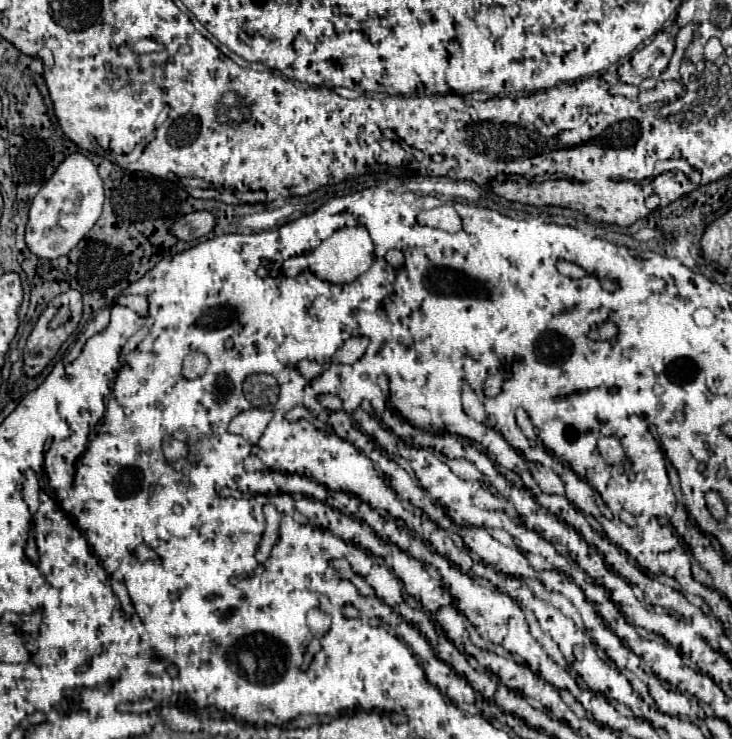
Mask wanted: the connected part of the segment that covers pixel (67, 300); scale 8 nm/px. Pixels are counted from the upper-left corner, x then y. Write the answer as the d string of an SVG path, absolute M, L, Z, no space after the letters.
M67 290L49 302L49 306L39 316L39 320L33 326L33 332L29 334L27 344L25 344L23 370L27 376L31 376L31 378L39 376L43 372L43 368L53 360L53 356L59 352L61 344L77 330L77 324L81 320L81 310L83 310L83 304L81 304L81 294L77 290Z

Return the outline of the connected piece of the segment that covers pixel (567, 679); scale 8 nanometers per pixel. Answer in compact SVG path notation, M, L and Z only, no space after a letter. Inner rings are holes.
M548 654L547 662L541 664L541 672L543 672L543 676L541 676L541 674L538 675L551 683L554 687L573 692L573 687L576 686L575 679L571 674L569 674L570 672L567 672L567 670L558 666L556 662L548 656Z

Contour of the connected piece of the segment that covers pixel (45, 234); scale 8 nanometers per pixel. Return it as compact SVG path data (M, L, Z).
M83 154L67 156L49 178L49 182L37 192L27 220L25 242L29 250L39 258L57 258L67 254L77 242L95 226L103 206L103 180L95 164Z

